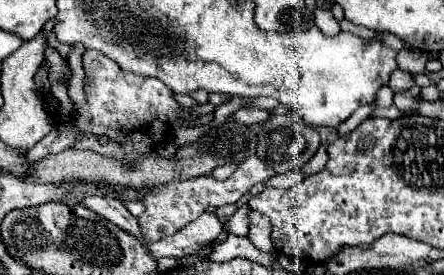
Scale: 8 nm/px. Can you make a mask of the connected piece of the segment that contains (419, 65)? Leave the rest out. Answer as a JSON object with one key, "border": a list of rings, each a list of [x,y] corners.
{"border":[[[403,48],[403,50],[397,52],[399,68],[409,72],[409,74],[423,74],[425,62],[427,62],[427,54],[423,54],[423,52],[415,52],[415,50],[409,50],[409,48]]]}

